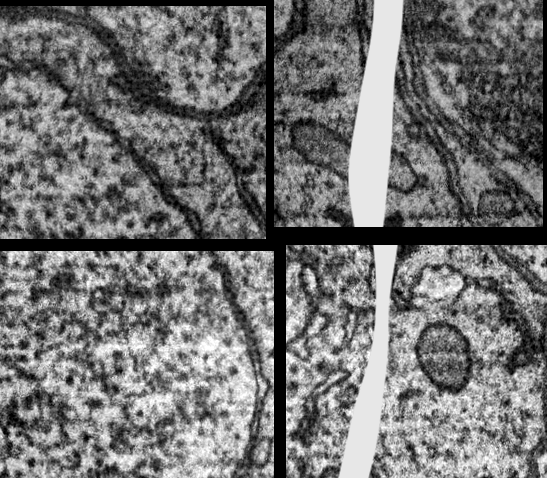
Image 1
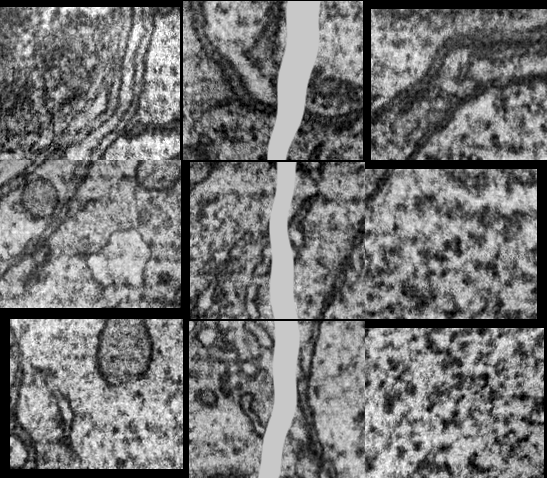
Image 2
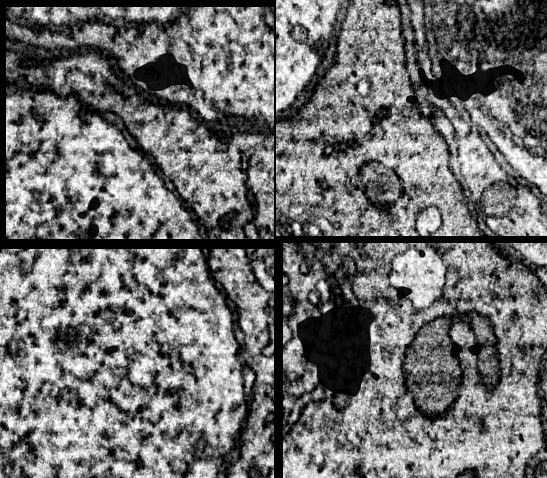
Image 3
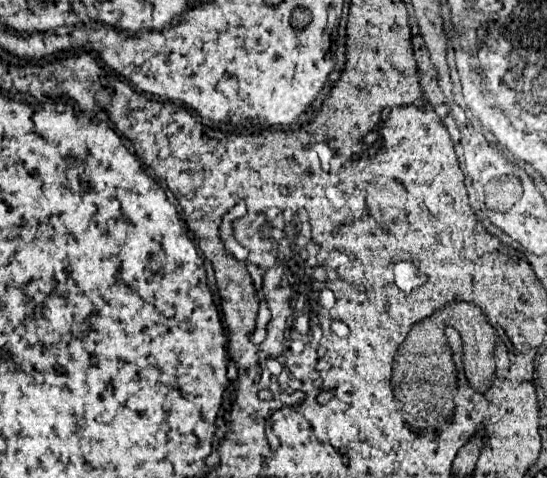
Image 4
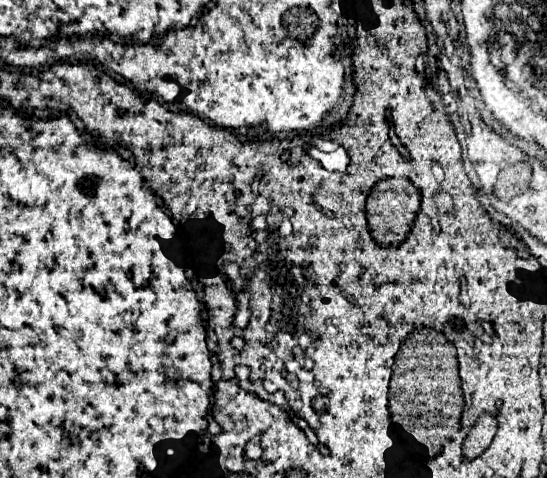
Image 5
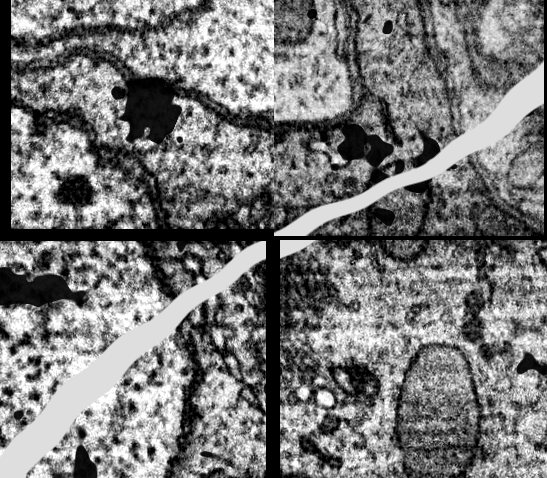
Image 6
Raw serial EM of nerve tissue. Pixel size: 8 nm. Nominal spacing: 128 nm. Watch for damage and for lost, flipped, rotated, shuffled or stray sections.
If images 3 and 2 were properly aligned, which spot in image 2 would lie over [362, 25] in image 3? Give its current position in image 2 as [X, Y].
[169, 32]

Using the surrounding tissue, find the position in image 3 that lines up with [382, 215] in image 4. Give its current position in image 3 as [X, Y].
[384, 212]

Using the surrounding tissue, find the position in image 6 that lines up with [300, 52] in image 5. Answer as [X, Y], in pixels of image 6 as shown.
[290, 41]

